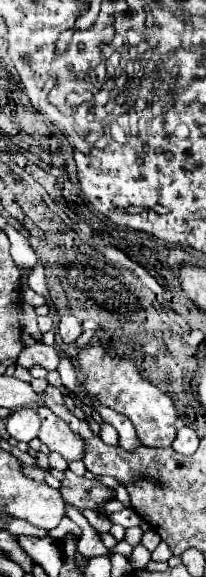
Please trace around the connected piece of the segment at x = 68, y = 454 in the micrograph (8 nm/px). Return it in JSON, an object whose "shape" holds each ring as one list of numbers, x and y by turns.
{"shape":[[39,407,39,417,43,421,39,439,49,451,57,451,65,461,79,461,85,455,83,439,69,429,69,425,59,419,51,409]]}

